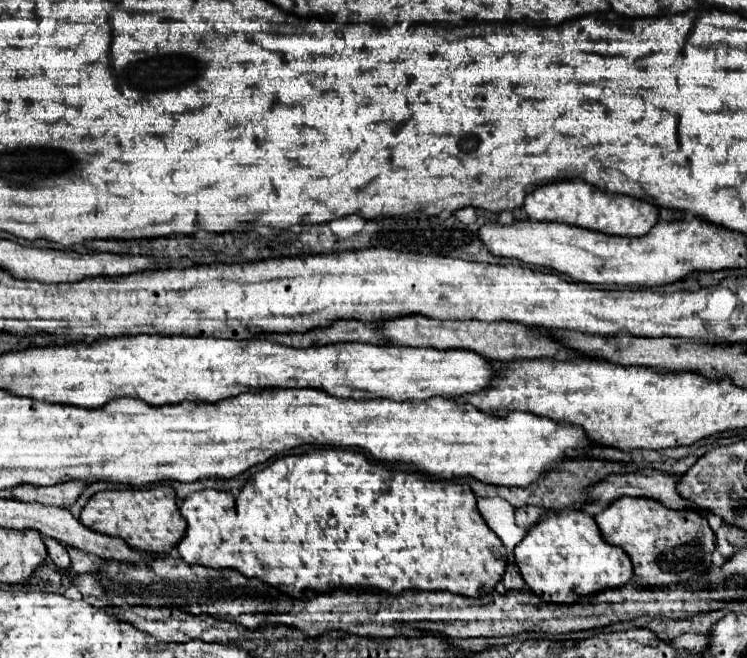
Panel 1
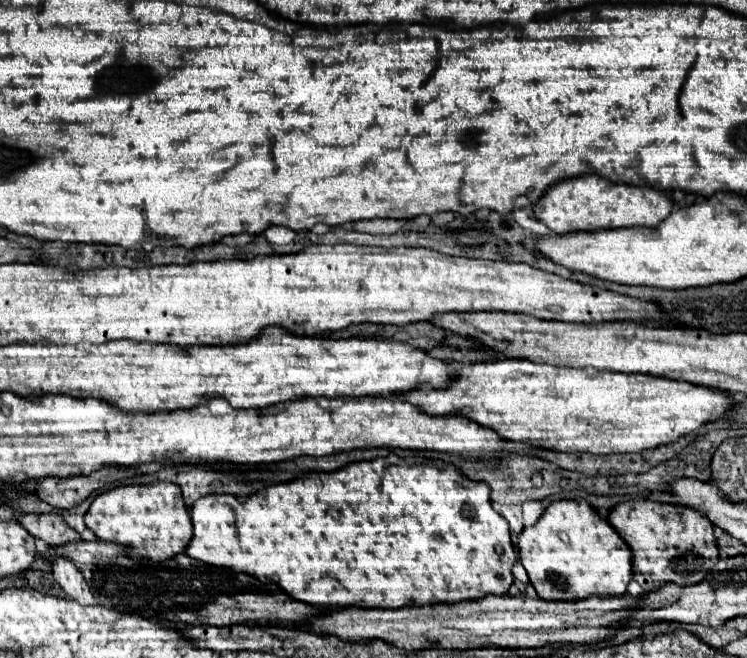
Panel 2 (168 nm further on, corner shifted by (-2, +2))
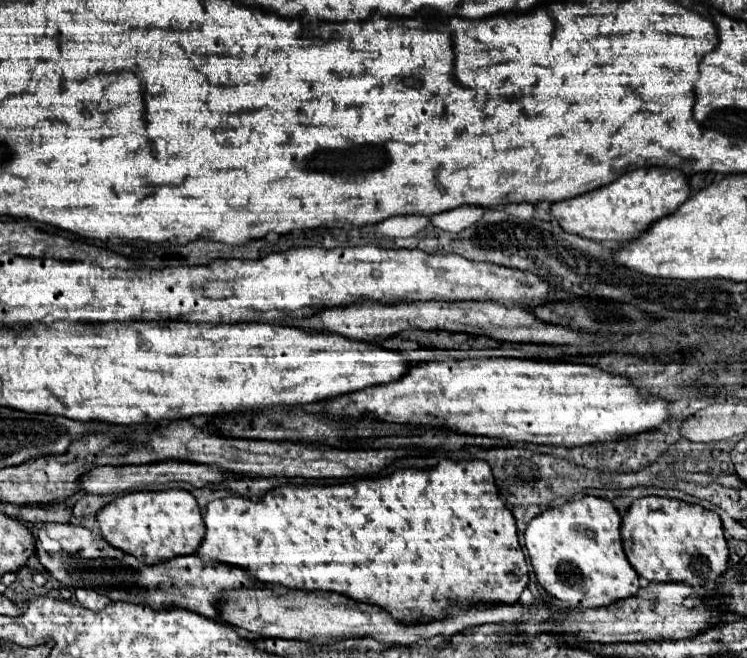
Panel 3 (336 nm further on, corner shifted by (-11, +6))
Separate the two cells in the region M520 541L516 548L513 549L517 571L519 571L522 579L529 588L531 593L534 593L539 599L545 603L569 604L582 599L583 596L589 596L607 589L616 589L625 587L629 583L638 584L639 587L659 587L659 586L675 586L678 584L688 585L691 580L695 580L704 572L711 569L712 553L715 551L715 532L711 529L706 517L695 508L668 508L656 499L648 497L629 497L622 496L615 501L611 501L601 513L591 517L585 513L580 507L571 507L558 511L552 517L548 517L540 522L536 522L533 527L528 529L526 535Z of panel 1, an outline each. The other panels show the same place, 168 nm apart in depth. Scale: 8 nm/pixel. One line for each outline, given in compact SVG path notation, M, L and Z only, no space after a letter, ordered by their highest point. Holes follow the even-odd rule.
M622 496L611 501L606 509L593 518L603 539L608 544L620 547L630 557L634 571L632 583L638 584L639 587L688 585L691 580L711 569L712 553L715 551L715 532L706 517L695 508L668 508L656 499Z
M578 506L536 522L525 536L513 549L515 565L526 587L545 603L574 603L583 596L632 583L630 557L620 547L608 544L596 520Z

